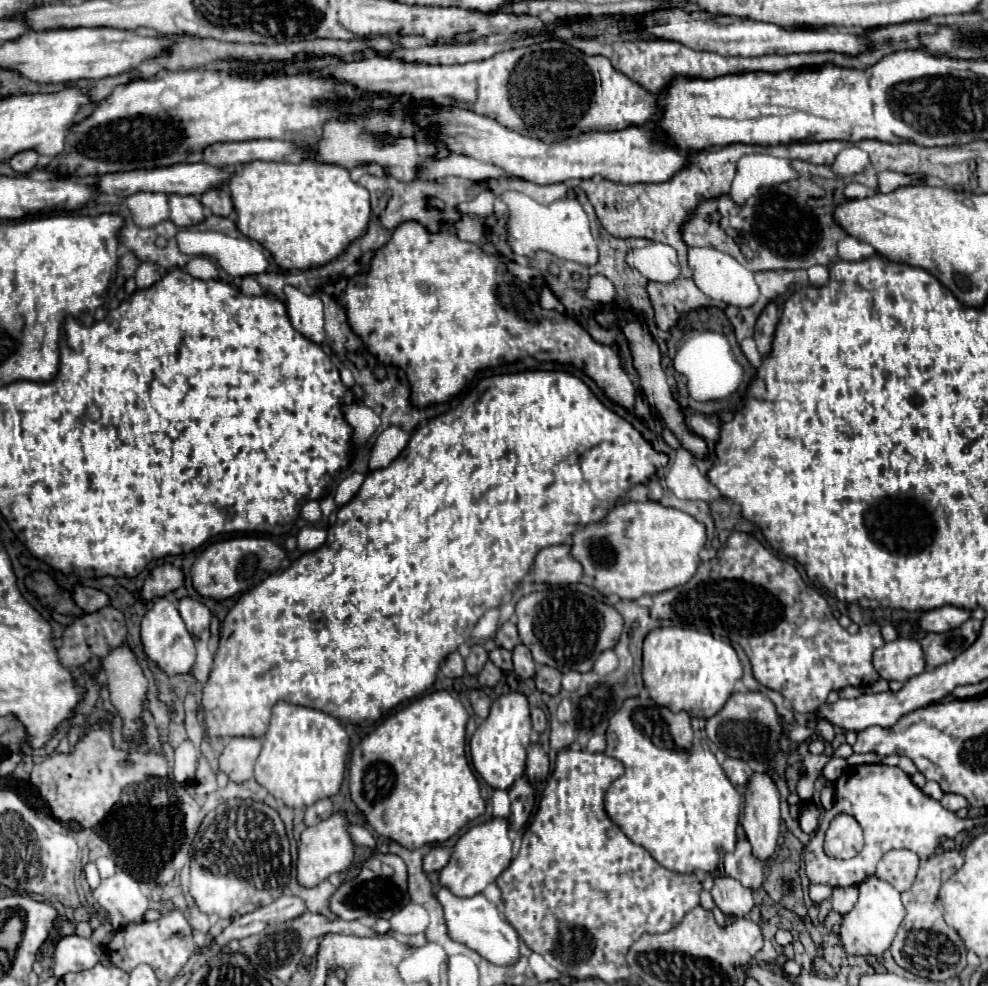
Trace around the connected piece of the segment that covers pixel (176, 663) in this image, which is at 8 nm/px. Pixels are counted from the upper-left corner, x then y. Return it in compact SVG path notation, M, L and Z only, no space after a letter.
M160 598L154 602L154 606L144 614L140 622L140 640L144 646L144 654L166 674L166 676L176 676L176 674L188 674L194 668L196 662L196 650L192 636L188 634L176 602L170 598Z

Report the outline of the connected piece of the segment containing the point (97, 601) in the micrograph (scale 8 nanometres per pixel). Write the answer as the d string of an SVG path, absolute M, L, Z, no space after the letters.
M76 584L72 590L72 600L84 610L84 612L96 612L100 608L104 608L110 600L104 592L96 590L96 588L88 588L82 584Z

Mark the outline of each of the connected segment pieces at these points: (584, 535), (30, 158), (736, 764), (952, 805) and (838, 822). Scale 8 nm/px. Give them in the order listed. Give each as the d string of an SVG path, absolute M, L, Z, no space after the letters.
M648 500L618 504L604 520L578 528L572 556L582 564L584 574L594 578L594 588L600 594L638 600L644 594L652 596L686 584L698 570L704 544L706 526L702 522L682 510Z
M34 150L18 152L16 156L12 156L12 158L8 160L8 164L10 164L16 172L20 172L20 174L28 174L28 172L36 166L36 162L38 162L38 154L36 154Z
M726 758L726 762L722 764L728 780L734 784L734 786L746 786L748 780L752 778L752 768L744 762L744 760L732 760L732 758Z
M944 794L942 800L940 800L940 804L942 804L944 808L952 810L952 812L958 812L958 810L962 810L962 808L970 808L968 800L964 800L964 796L958 796L958 794Z
M839 814L832 820L825 834L824 852L832 858L852 858L864 846L862 828L847 814Z

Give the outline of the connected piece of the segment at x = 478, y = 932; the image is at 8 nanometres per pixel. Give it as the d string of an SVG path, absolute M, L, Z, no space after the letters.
M442 888L436 894L436 898L440 900L440 904L444 908L444 918L446 918L450 938L476 950L480 956L484 956L488 962L492 962L496 966L512 966L520 960L522 954L520 954L518 932L504 920L504 916L498 912L496 904L492 904L484 894L476 894L470 898L458 898L448 888Z

